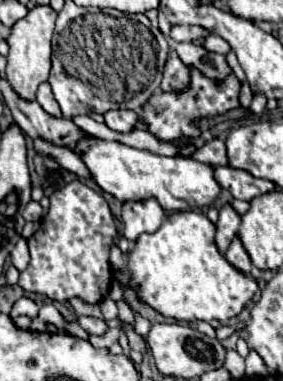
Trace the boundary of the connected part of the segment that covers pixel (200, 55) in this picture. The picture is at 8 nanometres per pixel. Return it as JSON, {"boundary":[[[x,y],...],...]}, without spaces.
{"boundary":[[[178,43],[176,51],[184,65],[196,67],[204,77],[216,79],[216,83],[222,83],[228,75],[232,75],[232,69],[224,55],[216,55],[198,43]]]}

